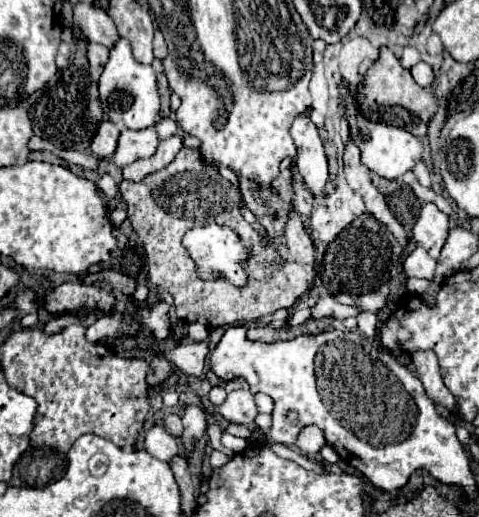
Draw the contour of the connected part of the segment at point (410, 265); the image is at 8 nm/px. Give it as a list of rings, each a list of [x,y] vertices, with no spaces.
[[[416,247],[416,251],[412,251],[406,261],[404,261],[404,271],[408,277],[418,277],[418,279],[426,279],[432,281],[434,273],[436,273],[436,261],[426,253],[424,247]]]

